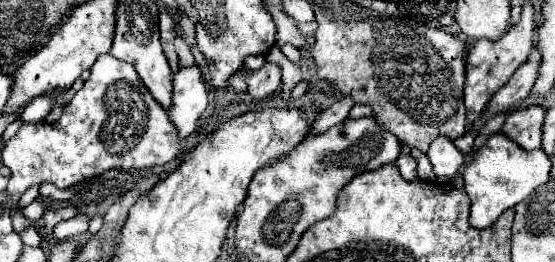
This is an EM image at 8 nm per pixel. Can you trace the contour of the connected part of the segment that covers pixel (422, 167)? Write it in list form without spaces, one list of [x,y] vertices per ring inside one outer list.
[[[422,156],[422,158],[418,160],[418,178],[420,178],[420,180],[426,180],[426,182],[434,182],[434,180],[436,180],[428,156]]]

